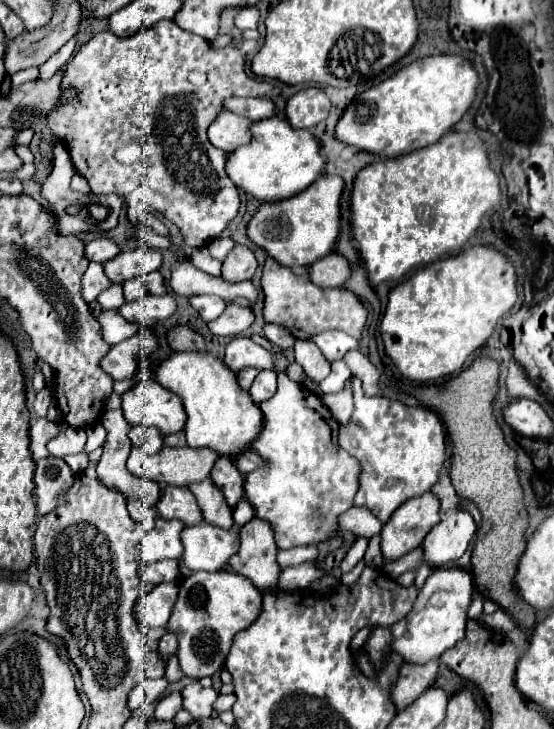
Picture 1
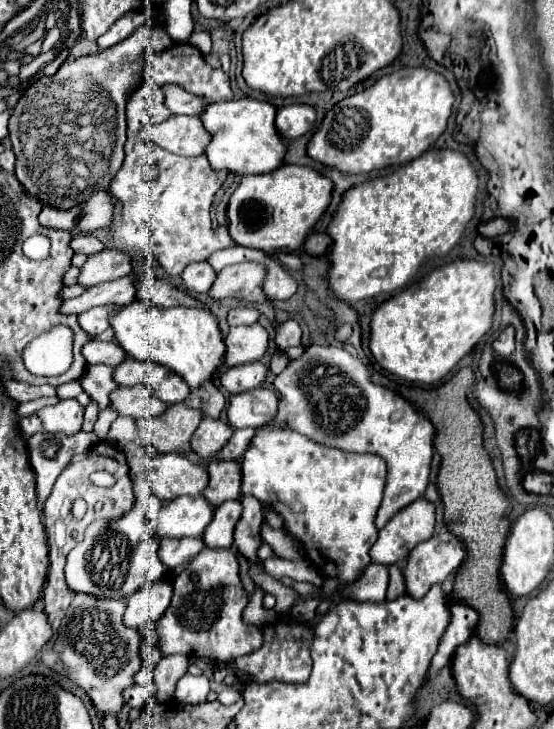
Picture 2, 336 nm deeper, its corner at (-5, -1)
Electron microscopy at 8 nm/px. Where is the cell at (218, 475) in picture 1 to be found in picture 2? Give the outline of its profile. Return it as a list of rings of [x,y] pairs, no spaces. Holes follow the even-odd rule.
[[[213,461],[209,463],[209,485],[203,491],[203,497],[213,507],[231,499],[239,499],[241,483],[243,475],[237,461]]]

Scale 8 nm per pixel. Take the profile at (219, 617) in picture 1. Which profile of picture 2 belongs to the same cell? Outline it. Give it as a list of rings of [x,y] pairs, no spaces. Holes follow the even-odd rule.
[[[205,547],[189,567],[173,581],[173,603],[157,623],[159,649],[163,655],[183,653],[205,657],[215,665],[227,665],[241,655],[253,653],[263,643],[263,631],[243,621],[249,595],[241,585],[239,563],[231,549],[213,551]]]

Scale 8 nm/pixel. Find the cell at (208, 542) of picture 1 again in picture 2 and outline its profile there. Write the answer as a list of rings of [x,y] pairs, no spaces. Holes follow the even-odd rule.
[[[203,495],[197,497],[181,497],[181,499],[173,499],[173,503],[165,503],[163,509],[159,511],[157,517],[157,533],[161,537],[203,537],[205,527],[211,523],[213,519],[213,507],[209,505],[209,501]]]

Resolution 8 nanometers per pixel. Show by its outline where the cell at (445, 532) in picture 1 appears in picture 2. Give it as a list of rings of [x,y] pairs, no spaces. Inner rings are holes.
[[[449,535],[449,539],[441,541],[431,537],[419,543],[403,569],[407,593],[411,597],[423,597],[431,585],[443,583],[447,575],[457,571],[465,561],[465,547],[459,537]]]

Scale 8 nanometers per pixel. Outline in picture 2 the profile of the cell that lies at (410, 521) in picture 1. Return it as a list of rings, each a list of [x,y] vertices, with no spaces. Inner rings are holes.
[[[425,497],[401,509],[379,531],[379,539],[371,547],[371,561],[379,565],[395,565],[409,557],[411,549],[433,537],[435,505]]]

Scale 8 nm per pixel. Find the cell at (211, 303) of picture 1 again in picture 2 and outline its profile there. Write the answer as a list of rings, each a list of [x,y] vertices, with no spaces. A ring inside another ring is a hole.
[[[203,261],[203,263],[191,263],[185,271],[183,271],[183,281],[185,281],[185,287],[189,293],[209,293],[213,281],[215,281],[215,271],[213,267]]]

